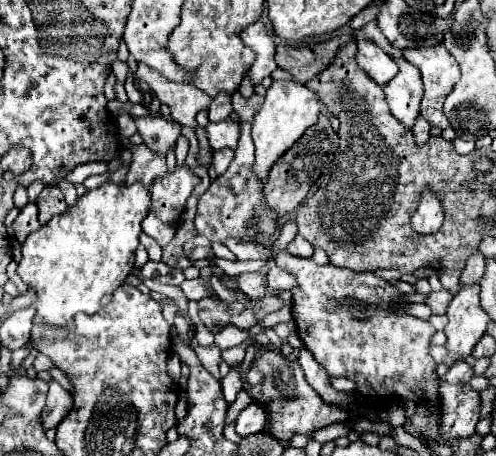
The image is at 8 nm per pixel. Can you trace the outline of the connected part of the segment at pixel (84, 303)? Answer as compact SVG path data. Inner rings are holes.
M105 182L97 190L89 190L85 196L77 200L75 206L67 208L65 214L53 216L41 230L29 234L21 252L21 260L17 266L19 278L35 290L35 324L47 324L55 328L71 326L73 316L77 312L97 314L97 310L111 302L113 292L125 282L135 264L135 250L139 246L141 222L147 216L151 206L149 190L143 184L119 186L113 182Z

